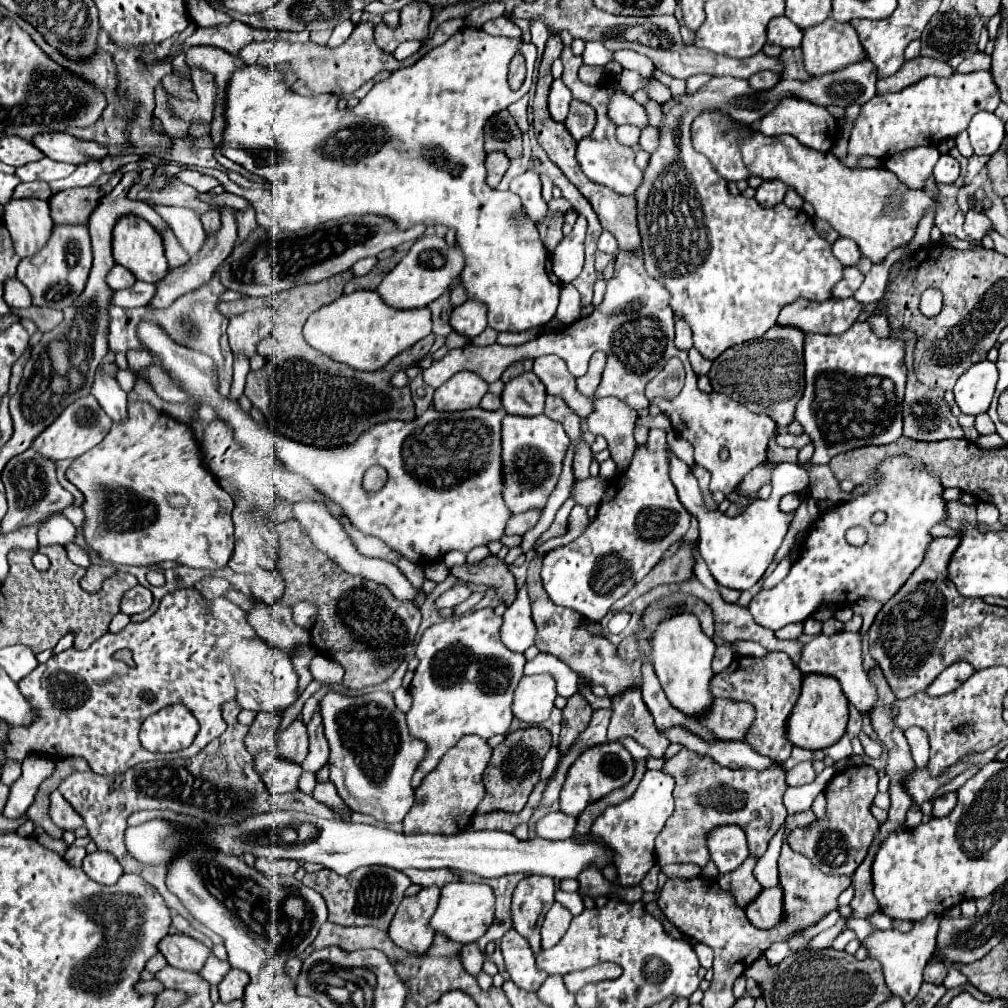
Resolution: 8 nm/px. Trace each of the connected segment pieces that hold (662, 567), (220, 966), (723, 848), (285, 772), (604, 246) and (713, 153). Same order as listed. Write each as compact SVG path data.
M697 540L695 542L681 542L679 550L671 556L671 558L663 558L655 568L651 568L651 572L639 582L635 584L635 588L621 600L617 600L613 604L611 610L619 610L625 608L629 602L633 602L637 596L645 594L647 590L655 588L657 584L673 584L673 582L689 582L693 580L693 550L697 548Z
M211 954L199 974L201 974L209 984L219 984L221 978L223 978L223 974L229 972L229 968L231 968L231 964L229 964L227 960L219 960L215 954Z
M719 826L707 834L711 860L721 874L735 870L749 856L745 832L739 826Z
M277 756L273 760L273 764L269 766L269 770L265 770L265 774L261 778L269 792L283 794L283 792L291 792L297 788L299 774L301 774L299 764L287 764L287 760Z
M603 232L603 234L599 236L597 248L599 248L601 252L607 252L607 254L617 254L617 240L613 238L613 234Z
M721 112L701 114L693 122L693 148L705 154L725 180L737 182L749 178L749 172L737 148L733 126L735 122Z

